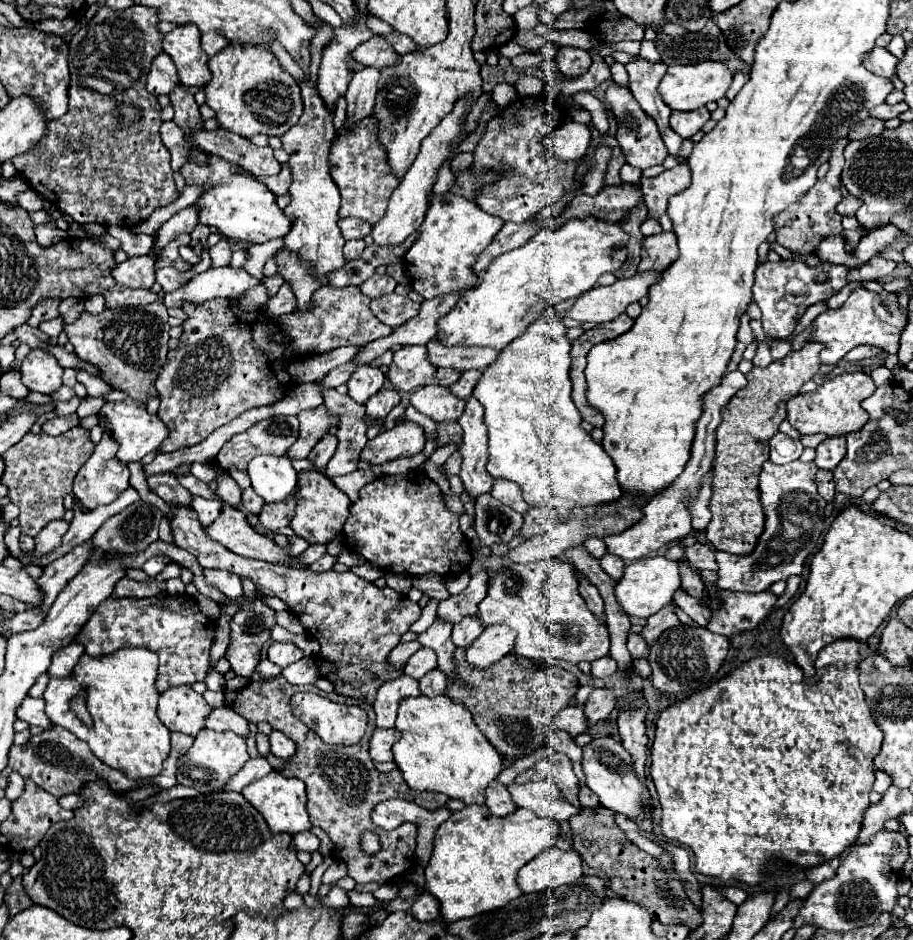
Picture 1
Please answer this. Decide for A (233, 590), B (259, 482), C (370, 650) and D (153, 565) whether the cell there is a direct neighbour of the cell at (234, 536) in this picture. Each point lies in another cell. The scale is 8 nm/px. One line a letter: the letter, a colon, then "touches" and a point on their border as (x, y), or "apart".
A: apart
B: apart
C: touches (235, 553)
D: apart

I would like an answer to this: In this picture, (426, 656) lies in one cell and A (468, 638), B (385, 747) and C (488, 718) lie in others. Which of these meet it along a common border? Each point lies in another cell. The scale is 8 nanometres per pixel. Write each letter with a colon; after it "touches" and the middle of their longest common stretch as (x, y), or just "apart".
A: apart
B: apart
C: apart

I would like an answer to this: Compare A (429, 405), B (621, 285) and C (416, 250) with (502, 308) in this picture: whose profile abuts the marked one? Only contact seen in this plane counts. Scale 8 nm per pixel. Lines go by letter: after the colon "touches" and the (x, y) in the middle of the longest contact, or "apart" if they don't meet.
A: apart
B: touches (586, 290)
C: touches (473, 287)

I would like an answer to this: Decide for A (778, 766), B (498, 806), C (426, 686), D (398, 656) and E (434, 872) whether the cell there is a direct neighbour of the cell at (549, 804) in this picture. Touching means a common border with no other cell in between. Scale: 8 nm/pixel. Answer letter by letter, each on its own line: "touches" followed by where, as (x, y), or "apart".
A: apart
B: touches (511, 797)
C: apart
D: apart
E: touches (538, 814)

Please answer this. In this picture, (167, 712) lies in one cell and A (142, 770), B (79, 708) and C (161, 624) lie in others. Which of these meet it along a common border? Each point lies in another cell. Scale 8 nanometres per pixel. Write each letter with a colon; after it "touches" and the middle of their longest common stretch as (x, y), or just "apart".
A: touches (159, 717)
B: apart
C: touches (176, 685)

